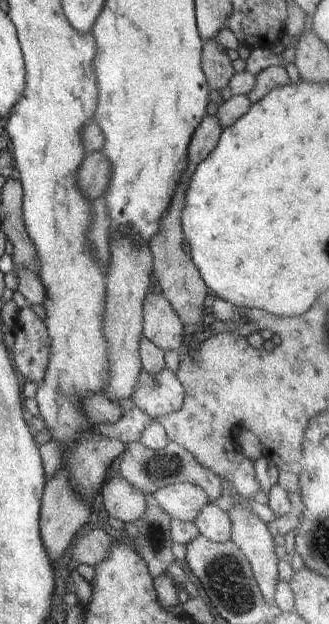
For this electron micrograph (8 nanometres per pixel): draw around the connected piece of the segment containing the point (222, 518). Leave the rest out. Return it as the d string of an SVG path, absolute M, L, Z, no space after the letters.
M212 503L201 508L194 523L200 535L216 543L229 541L231 534L233 534L229 512Z

